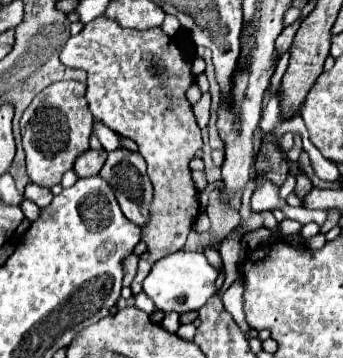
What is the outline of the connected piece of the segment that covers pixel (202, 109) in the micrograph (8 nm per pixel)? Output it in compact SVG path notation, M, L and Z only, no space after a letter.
M206 92L206 98L200 98L200 102L196 102L192 106L194 110L194 116L196 116L196 122L200 128L206 128L208 124L208 118L210 118L210 94Z

